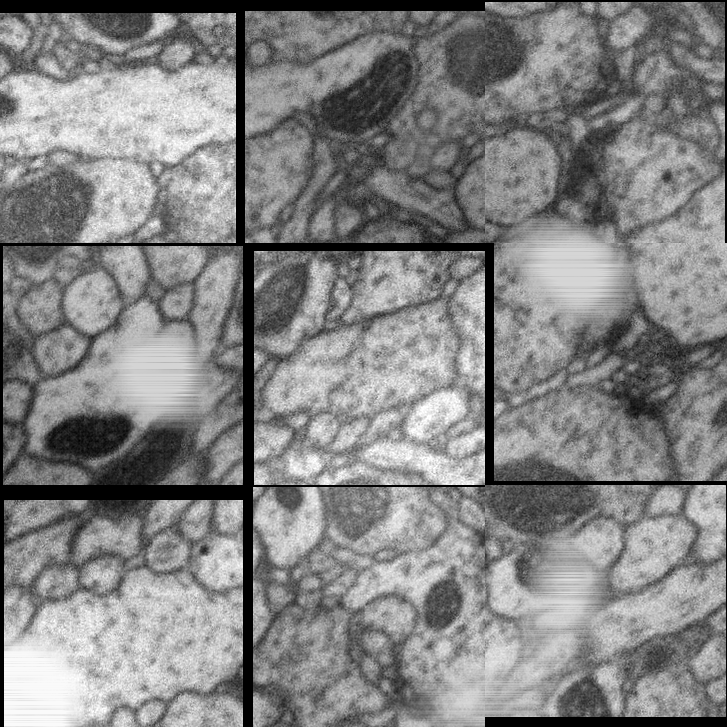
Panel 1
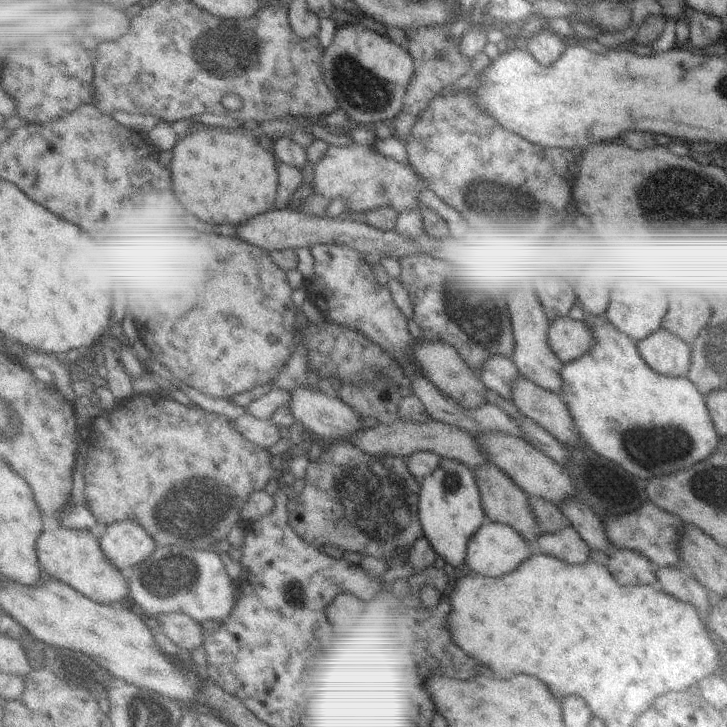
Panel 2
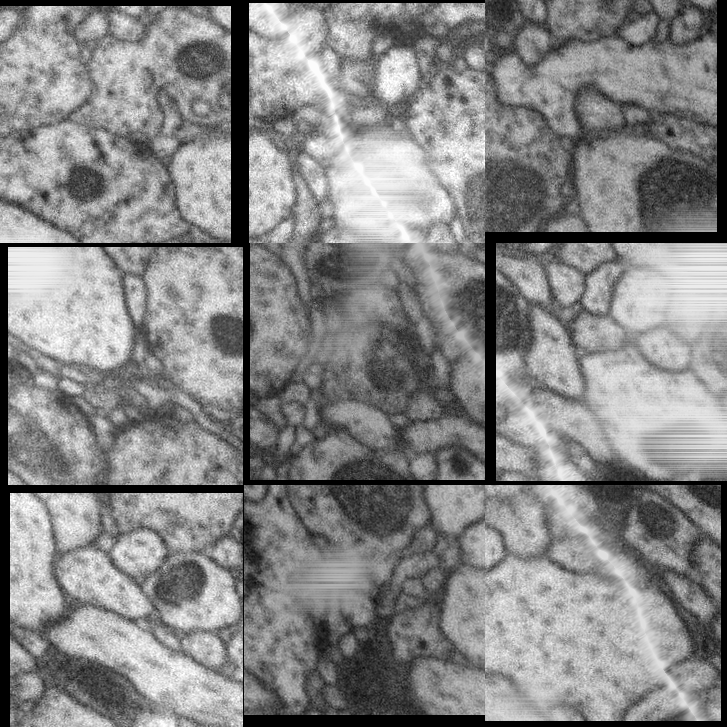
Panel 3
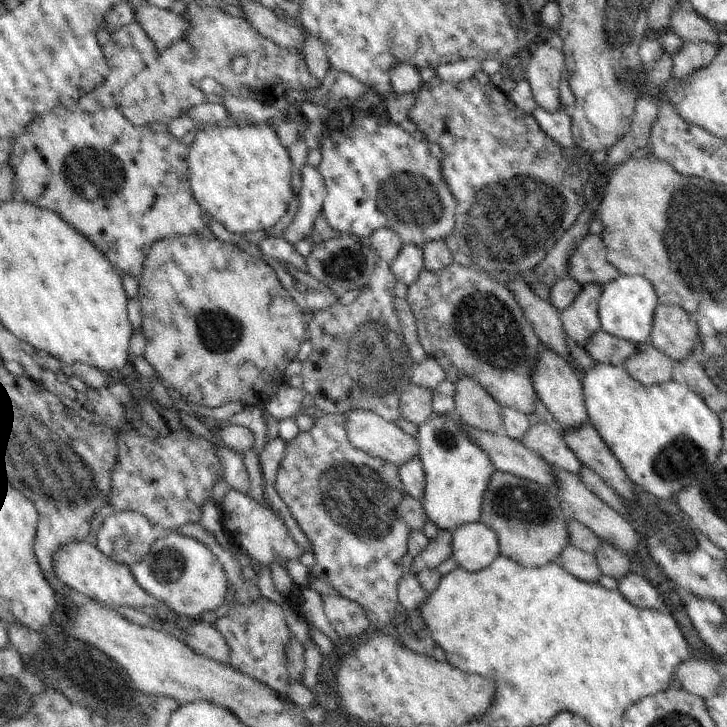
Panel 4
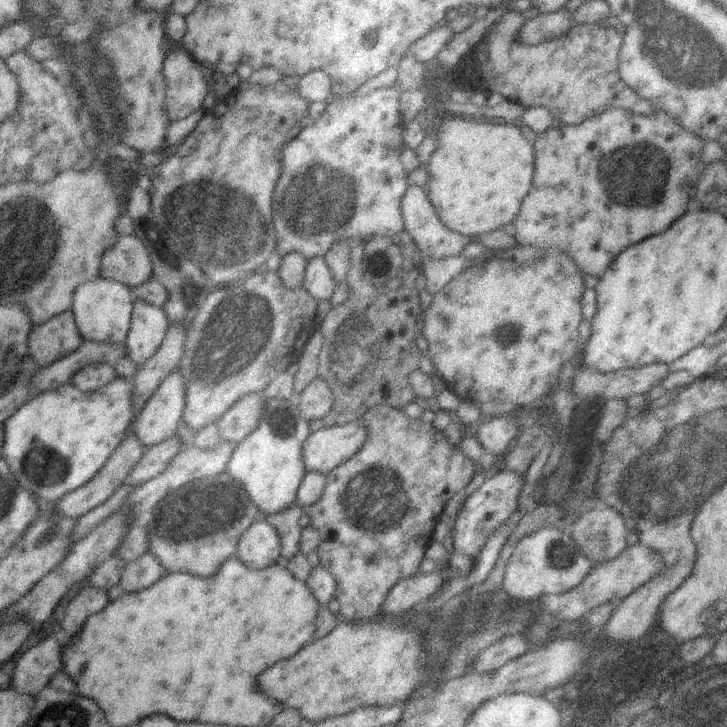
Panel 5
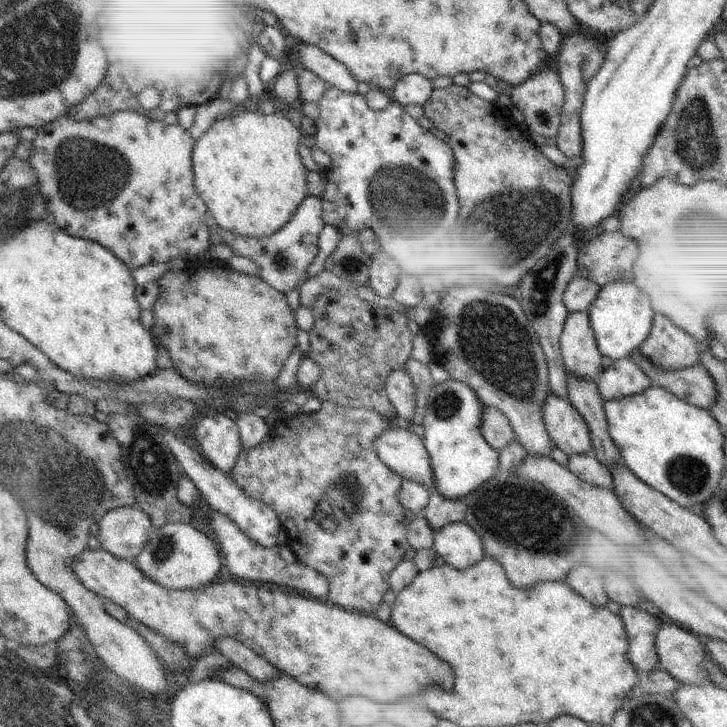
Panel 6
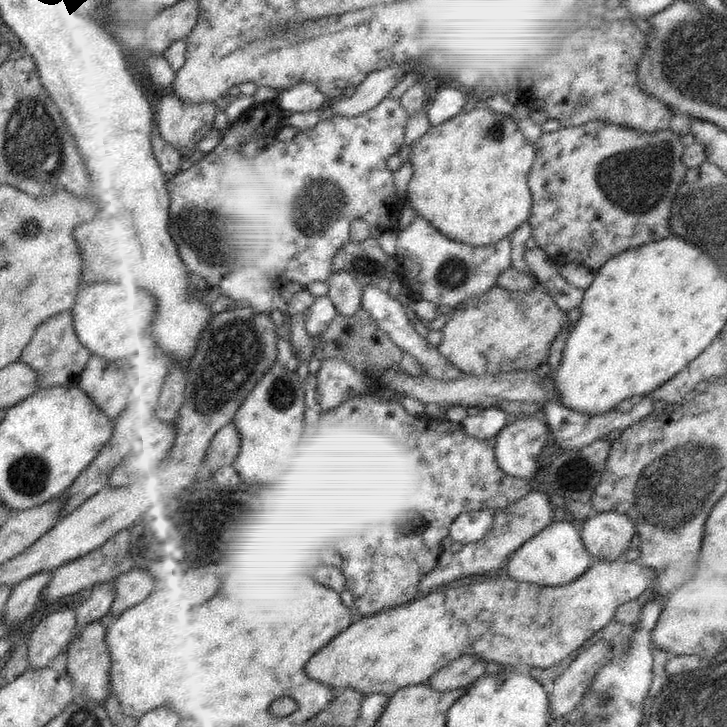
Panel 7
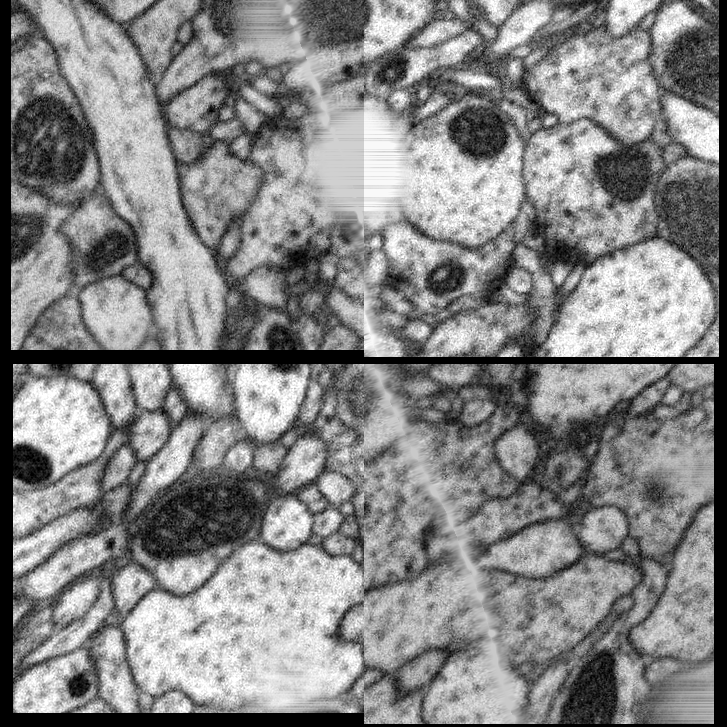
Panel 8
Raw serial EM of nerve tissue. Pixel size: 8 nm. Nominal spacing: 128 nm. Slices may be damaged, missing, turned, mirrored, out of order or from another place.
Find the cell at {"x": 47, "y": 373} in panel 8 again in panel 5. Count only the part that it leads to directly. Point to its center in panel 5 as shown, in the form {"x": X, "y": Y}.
{"x": 58, "y": 338}

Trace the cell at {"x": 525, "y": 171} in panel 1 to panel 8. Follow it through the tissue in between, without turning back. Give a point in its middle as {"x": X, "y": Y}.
{"x": 456, "y": 175}

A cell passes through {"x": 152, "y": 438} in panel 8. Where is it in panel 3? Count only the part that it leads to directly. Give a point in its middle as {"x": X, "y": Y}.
{"x": 553, "y": 361}

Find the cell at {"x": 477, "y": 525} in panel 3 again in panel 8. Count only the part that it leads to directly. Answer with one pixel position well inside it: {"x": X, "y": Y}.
{"x": 286, "y": 525}

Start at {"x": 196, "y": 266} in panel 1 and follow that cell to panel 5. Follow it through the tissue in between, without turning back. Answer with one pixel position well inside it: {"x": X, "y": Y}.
{"x": 127, "y": 262}

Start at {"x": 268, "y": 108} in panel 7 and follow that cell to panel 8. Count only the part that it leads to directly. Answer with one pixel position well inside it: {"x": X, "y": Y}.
{"x": 216, "y": 189}

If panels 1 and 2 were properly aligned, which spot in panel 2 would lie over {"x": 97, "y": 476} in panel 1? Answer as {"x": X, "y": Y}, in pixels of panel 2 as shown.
{"x": 631, "y": 473}

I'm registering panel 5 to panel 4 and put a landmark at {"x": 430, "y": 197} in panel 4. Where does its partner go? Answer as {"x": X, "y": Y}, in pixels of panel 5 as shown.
{"x": 296, "y": 197}

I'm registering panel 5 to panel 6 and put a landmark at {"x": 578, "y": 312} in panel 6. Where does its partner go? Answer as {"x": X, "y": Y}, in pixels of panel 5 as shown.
{"x": 148, "y": 312}

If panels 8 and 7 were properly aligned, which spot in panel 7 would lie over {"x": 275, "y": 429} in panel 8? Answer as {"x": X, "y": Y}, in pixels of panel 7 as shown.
{"x": 267, "y": 457}

